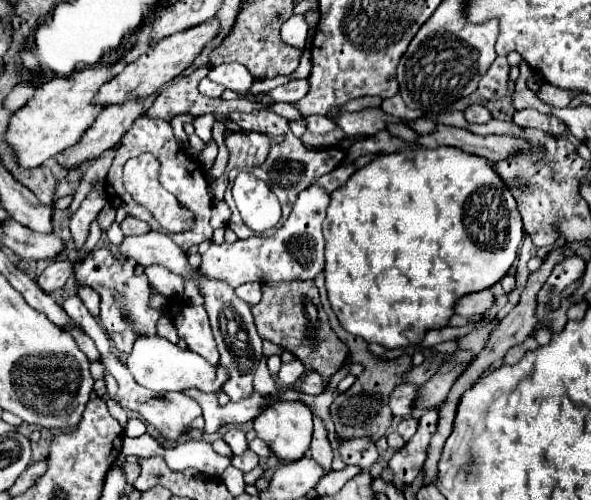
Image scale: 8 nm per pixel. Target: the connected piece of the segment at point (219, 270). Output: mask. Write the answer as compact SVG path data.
M311 185L301 191L297 197L289 219L277 229L273 235L261 237L253 235L249 239L239 239L235 243L211 245L207 253L203 253L203 261L199 271L207 279L225 279L231 287L239 287L249 281L265 283L265 281L293 281L293 279L315 279L323 271L323 233L321 223L325 219L325 211L329 207L329 193Z

